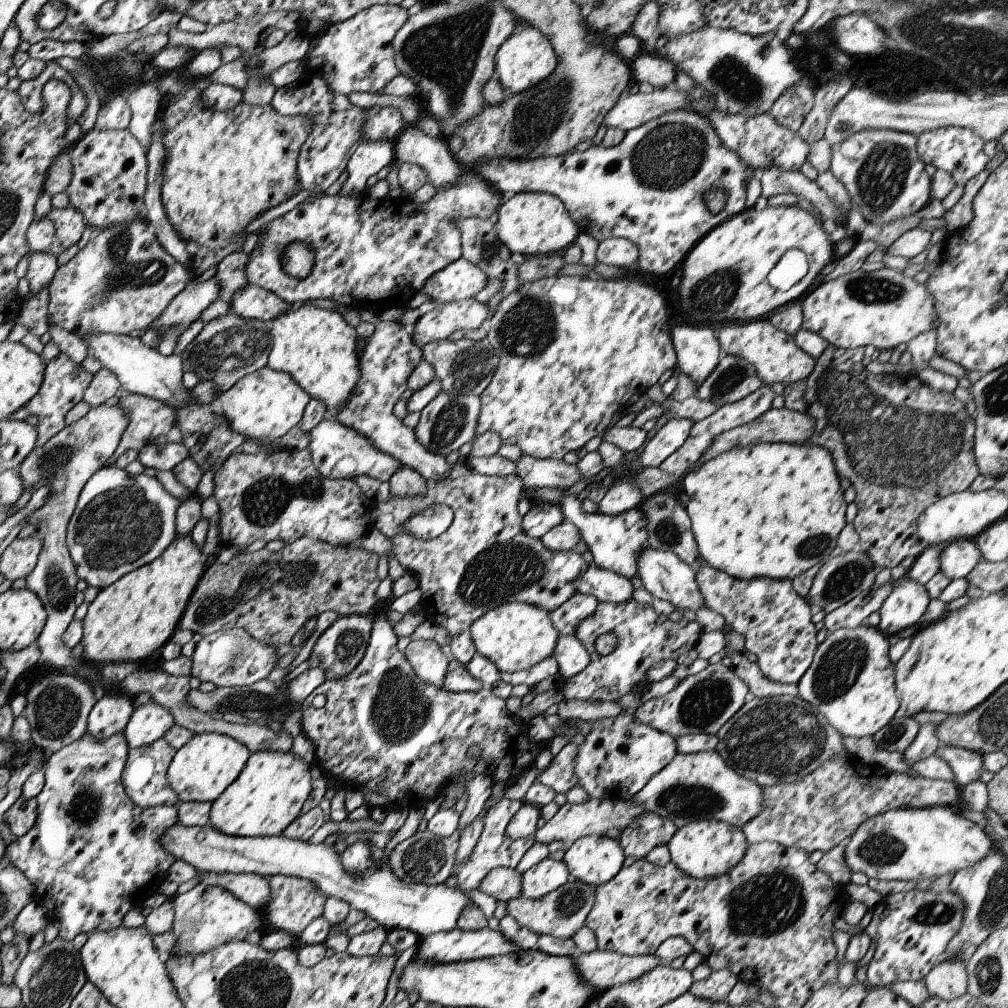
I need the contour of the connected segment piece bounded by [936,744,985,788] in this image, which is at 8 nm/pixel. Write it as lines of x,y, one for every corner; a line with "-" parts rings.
942,744
936,754
950,765
955,782
960,788
968,786
974,780
979,780
982,770
985,770
983,755
970,749

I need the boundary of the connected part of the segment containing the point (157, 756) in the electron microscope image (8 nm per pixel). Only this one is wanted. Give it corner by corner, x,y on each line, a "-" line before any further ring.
160,738
148,746
129,749
123,768
123,785
129,799
137,807
156,808
156,806
176,806
179,804
179,798
167,780
167,770
176,751
164,738

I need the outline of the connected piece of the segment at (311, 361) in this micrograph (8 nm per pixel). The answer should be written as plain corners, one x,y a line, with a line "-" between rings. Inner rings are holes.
311,301
286,310
276,320
272,320
270,328
272,350
267,366
292,376
311,399
324,402
324,419
337,421
338,414
360,380
356,329
340,313
325,307
325,304

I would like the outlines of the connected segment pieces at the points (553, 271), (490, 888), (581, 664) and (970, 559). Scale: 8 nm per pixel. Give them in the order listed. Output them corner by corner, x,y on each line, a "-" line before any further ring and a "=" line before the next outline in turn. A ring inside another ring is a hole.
562,253
534,255
526,258
518,268
518,280
521,284
526,284
526,282
534,282
541,278
556,276
566,264
562,258
=
498,867
490,870
488,876
482,879
478,890
497,901
509,901
520,897
522,888
522,874
516,869
=
559,635
552,658
556,659
561,681
581,673
590,664
588,650
580,644
577,636
=
974,539
955,540
940,552
938,568
948,580
966,579
981,559
982,552
978,552

